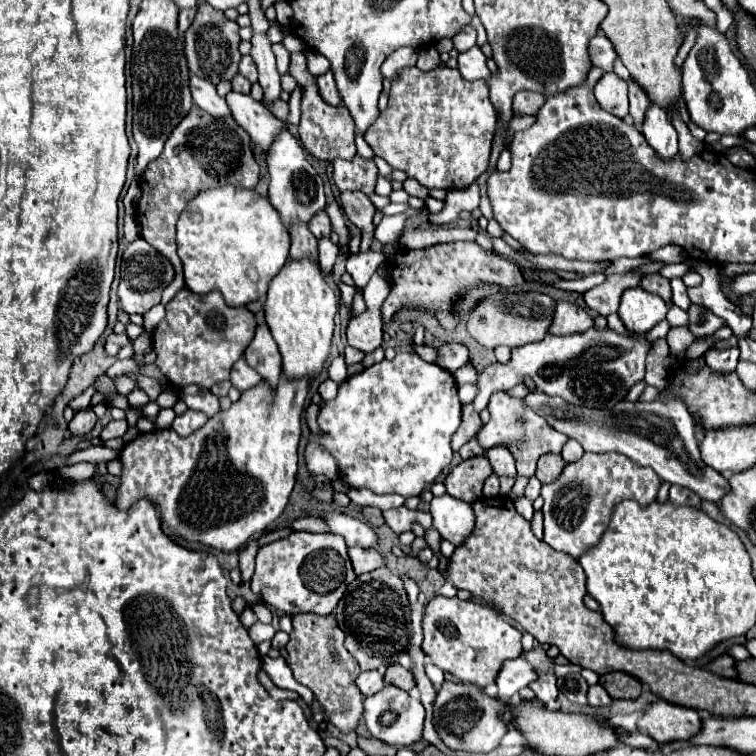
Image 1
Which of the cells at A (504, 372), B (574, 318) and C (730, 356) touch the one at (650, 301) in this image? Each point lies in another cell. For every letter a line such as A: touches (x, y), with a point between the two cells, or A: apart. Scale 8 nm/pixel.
A: touches (636, 332)
B: apart
C: apart

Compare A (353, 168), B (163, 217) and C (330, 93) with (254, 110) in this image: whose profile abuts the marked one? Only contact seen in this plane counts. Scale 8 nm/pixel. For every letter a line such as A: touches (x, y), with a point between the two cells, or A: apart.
A: apart
B: touches (242, 127)
C: apart

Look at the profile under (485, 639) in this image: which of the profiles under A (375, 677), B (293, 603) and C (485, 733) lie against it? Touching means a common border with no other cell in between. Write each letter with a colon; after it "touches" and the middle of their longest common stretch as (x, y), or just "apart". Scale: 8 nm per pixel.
A: apart
B: apart
C: touches (469, 683)

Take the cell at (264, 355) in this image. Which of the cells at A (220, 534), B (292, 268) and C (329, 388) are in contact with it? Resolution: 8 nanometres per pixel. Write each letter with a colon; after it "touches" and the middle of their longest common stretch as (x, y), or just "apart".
A: touches (272, 384)
B: touches (275, 342)
C: apart

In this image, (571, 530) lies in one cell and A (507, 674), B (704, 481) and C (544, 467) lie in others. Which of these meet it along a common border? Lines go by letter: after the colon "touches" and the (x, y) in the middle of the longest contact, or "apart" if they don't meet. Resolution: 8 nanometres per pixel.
A: apart
B: touches (629, 459)
C: touches (557, 476)

